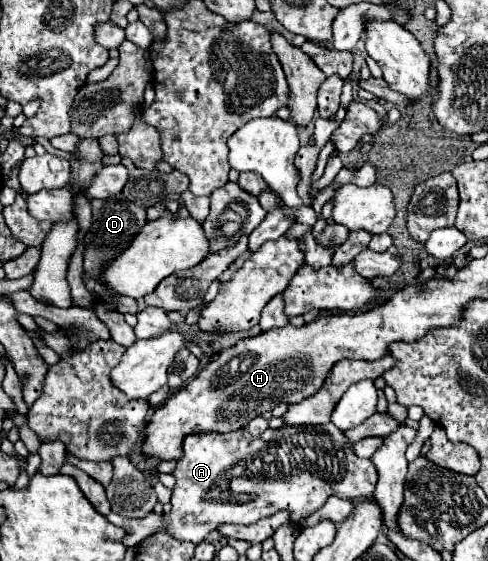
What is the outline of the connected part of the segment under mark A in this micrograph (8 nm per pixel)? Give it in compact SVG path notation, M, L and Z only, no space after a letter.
M333 423L319 427L281 427L267 429L259 437L249 435L247 429L237 429L231 433L215 435L187 435L183 439L183 455L173 471L177 483L171 497L171 513L167 515L165 531L177 539L201 543L209 531L223 523L251 525L257 519L269 517L281 509L291 511L291 521L315 513L327 497L337 495L341 499L371 497L377 483L375 465L369 459L359 459L353 453L353 445L347 443L347 435Z

